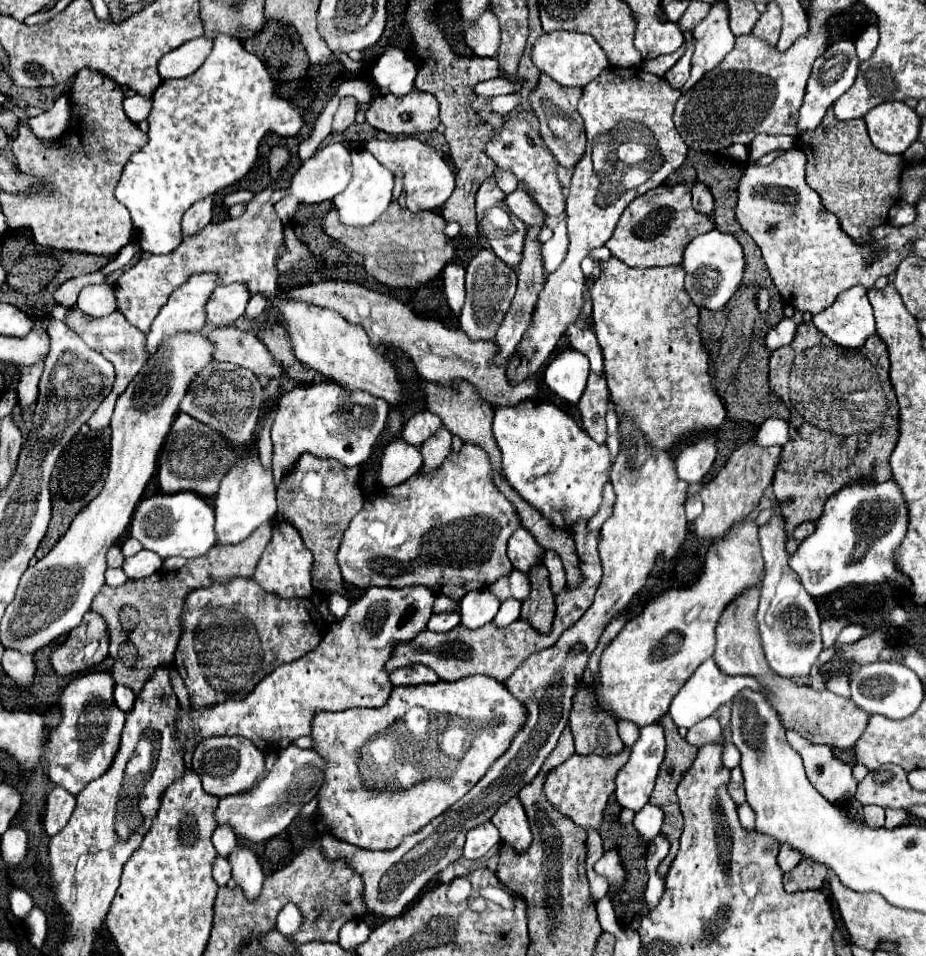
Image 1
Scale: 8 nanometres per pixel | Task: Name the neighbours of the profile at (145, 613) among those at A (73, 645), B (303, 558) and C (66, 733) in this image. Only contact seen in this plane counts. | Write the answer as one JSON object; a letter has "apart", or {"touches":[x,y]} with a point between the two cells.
{"A":{"touches":[107,628]},"B":{"touches":[264,549]},"C":{"touches":[112,677]}}

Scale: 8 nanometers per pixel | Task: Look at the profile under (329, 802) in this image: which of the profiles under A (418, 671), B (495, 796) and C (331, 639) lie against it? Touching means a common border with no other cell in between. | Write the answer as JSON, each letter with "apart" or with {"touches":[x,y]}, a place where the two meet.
{"A":{"touches":[417,684]},"B":{"touches":[451,804]},"C":{"touches":[348,709]}}

